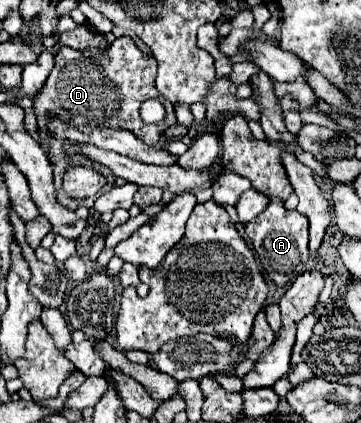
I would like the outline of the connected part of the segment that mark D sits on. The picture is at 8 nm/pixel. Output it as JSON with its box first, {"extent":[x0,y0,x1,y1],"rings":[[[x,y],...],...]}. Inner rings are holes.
{"extent":[32,36,176,146],"rings":[[[128,36],[116,38],[110,44],[108,52],[76,52],[72,48],[62,46],[56,52],[56,64],[54,64],[48,80],[44,82],[42,90],[32,98],[32,106],[34,106],[40,126],[44,126],[44,112],[56,112],[56,116],[60,116],[60,120],[68,120],[70,124],[108,124],[110,128],[124,128],[124,130],[134,132],[148,146],[156,146],[160,136],[164,134],[164,130],[168,130],[170,126],[176,124],[176,114],[174,114],[174,104],[170,104],[156,90],[154,80],[156,80],[156,60],[152,56],[142,54],[138,50],[138,46],[132,42],[132,38],[128,38]],[[150,98],[160,100],[166,108],[166,118],[160,124],[146,124],[140,118],[140,106],[142,106],[142,102],[146,102]]]}

